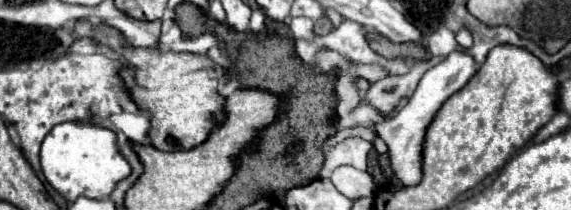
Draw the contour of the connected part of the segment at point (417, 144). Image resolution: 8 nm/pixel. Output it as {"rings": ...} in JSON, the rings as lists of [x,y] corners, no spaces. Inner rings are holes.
{"rings":[[[453,51],[449,53],[441,63],[431,67],[419,81],[415,93],[411,95],[409,103],[393,117],[377,125],[377,135],[387,143],[389,147],[389,159],[391,159],[391,169],[393,169],[393,179],[389,179],[385,185],[387,187],[413,187],[421,181],[423,177],[423,141],[425,141],[425,131],[431,125],[433,117],[441,109],[441,105],[457,91],[461,91],[467,81],[475,75],[475,59],[471,57],[469,51]]]}

